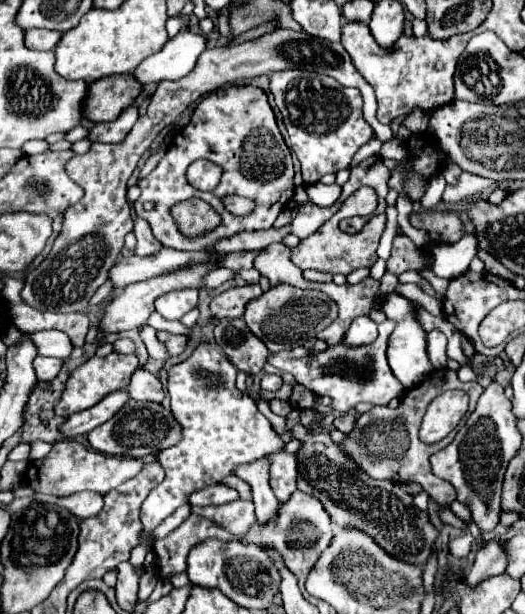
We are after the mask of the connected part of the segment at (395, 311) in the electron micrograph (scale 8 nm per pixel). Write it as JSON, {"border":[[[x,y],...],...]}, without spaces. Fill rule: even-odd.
{"border":[[[387,295],[387,301],[383,301],[383,311],[389,319],[397,319],[397,327],[389,337],[389,347],[387,347],[387,359],[389,359],[389,367],[393,371],[393,375],[403,383],[405,389],[421,383],[425,377],[429,377],[429,373],[433,371],[433,365],[427,359],[427,351],[425,351],[425,331],[421,329],[421,325],[417,323],[415,315],[413,315],[413,307],[411,303],[401,297],[401,295]]]}

